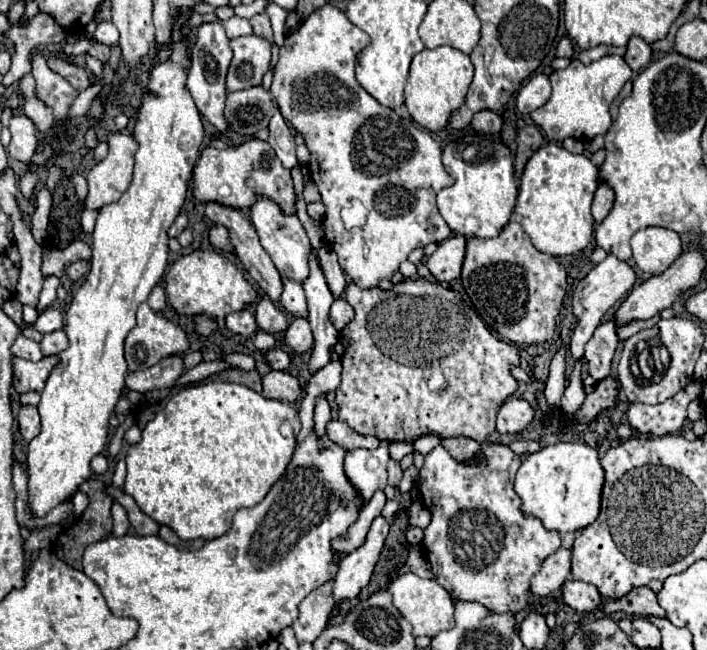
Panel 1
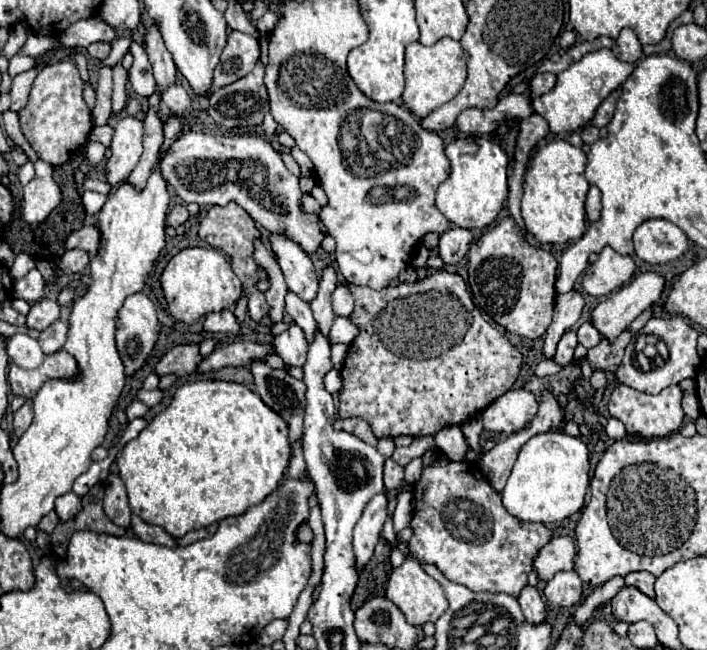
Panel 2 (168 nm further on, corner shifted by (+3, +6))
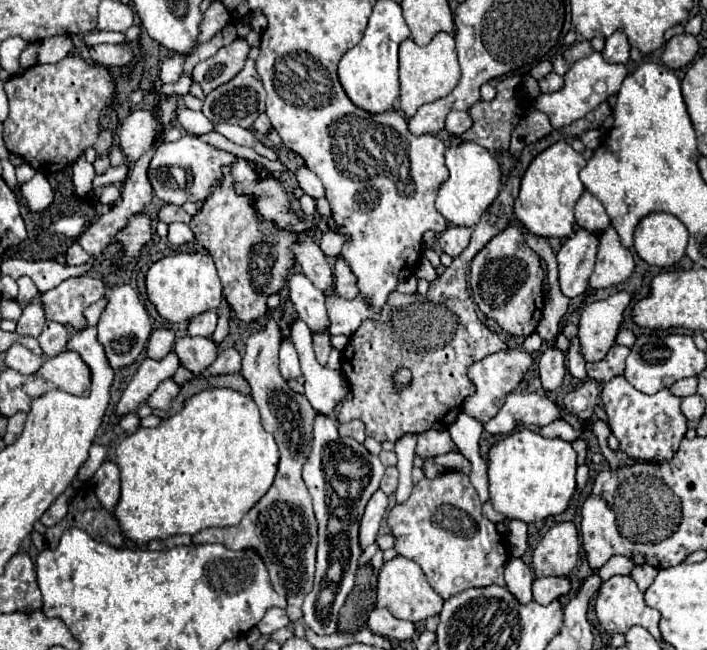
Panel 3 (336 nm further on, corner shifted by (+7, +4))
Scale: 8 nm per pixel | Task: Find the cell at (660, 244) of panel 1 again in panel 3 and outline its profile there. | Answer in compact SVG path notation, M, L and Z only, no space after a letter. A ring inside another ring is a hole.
M652 212L634 230L634 250L650 266L678 264L686 252L688 230L672 214Z

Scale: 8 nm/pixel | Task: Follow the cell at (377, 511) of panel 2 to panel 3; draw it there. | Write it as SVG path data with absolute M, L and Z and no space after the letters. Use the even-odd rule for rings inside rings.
M376 490L374 496L370 498L366 510L364 510L364 516L362 516L362 522L360 522L360 544L362 544L362 550L368 546L368 544L374 544L376 536L378 536L378 530L380 530L380 522L386 514L386 508L388 508L388 496L382 492L382 490Z

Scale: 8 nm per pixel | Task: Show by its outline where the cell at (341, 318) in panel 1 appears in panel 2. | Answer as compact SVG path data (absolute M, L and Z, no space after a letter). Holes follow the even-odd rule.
M346 284L336 286L336 290L332 294L332 306L334 306L336 316L350 316L352 308L354 308L354 298Z

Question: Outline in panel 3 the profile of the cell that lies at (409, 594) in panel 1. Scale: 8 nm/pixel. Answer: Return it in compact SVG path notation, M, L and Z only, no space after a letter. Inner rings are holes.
M396 556L394 560L386 562L380 568L380 572L378 572L378 592L376 594L378 594L378 602L376 602L378 608L388 608L396 618L402 618L402 620L408 620L408 622L414 622L414 624L420 622L420 620L426 620L430 616L440 614L442 602L444 602L442 596L436 594L430 588L422 568L416 562L412 562L404 556Z

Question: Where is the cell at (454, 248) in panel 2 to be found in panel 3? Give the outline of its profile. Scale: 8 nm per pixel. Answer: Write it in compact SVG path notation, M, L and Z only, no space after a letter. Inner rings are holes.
M448 226L440 236L438 236L438 242L440 242L440 248L456 258L462 254L462 250L468 246L470 242L470 234L472 230L470 228L460 228L460 226Z

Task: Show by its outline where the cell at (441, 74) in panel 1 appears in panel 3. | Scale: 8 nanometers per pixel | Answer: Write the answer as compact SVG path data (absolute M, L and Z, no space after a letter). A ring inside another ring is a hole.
M440 32L426 46L418 46L410 38L400 44L400 100L406 118L412 118L422 104L436 102L448 96L458 84L458 80L460 80L460 66L456 58L454 38L450 34Z

